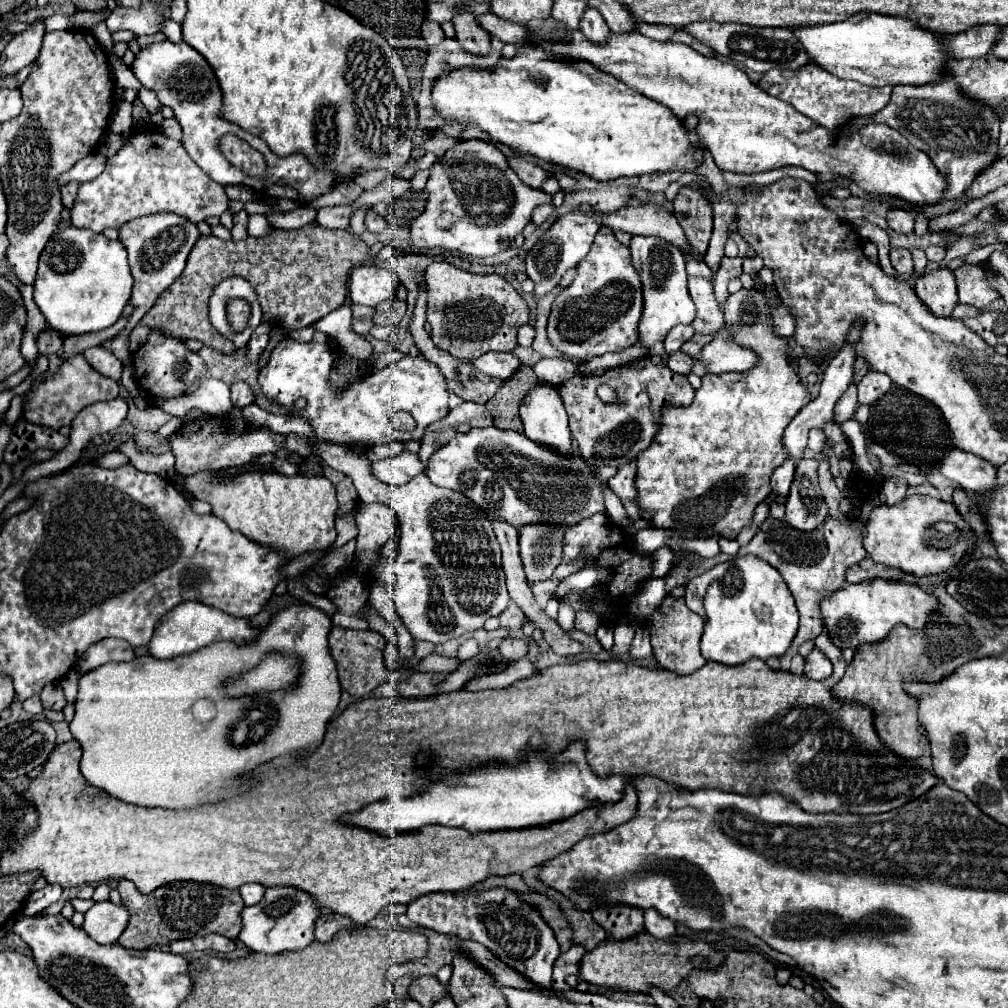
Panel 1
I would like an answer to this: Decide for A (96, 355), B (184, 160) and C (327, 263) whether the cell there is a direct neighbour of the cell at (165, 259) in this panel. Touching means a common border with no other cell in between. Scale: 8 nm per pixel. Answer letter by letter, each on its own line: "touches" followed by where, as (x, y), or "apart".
A: touches (113, 355)
B: touches (160, 211)
C: touches (172, 283)

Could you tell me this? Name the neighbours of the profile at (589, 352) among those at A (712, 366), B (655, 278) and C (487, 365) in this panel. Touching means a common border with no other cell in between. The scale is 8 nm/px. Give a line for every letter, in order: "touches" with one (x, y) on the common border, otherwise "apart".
A: apart
B: touches (640, 290)
C: apart

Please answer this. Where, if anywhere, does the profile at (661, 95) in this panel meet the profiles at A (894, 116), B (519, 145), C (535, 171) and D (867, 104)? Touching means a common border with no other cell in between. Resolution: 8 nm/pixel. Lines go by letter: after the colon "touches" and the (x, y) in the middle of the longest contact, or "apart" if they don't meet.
A: touches (920, 150)
B: touches (621, 81)
C: apart
D: touches (797, 109)

